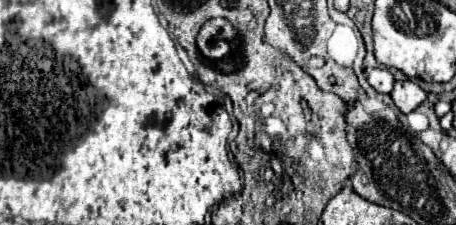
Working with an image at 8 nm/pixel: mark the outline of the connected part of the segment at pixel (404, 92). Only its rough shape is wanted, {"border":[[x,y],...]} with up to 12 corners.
{"border":[[412,80],[396,82],[390,96],[402,112],[412,112],[426,92]]}

